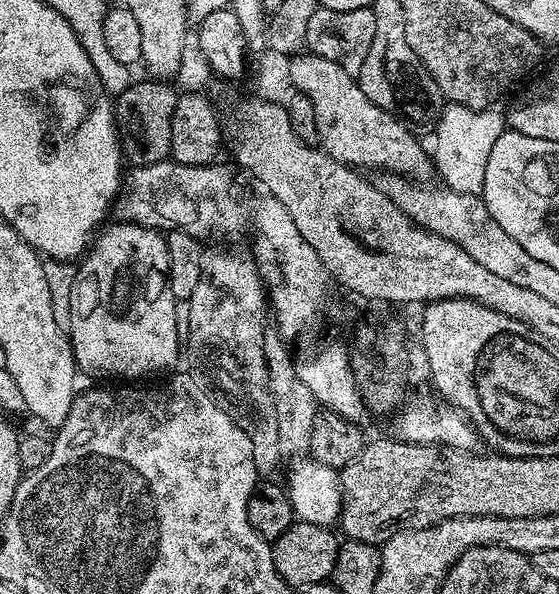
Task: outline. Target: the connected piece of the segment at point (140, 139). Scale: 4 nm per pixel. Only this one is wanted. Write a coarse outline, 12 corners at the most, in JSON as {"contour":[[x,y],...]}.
{"contour":[[134,81],[116,96],[121,154],[170,158],[178,88]]}

